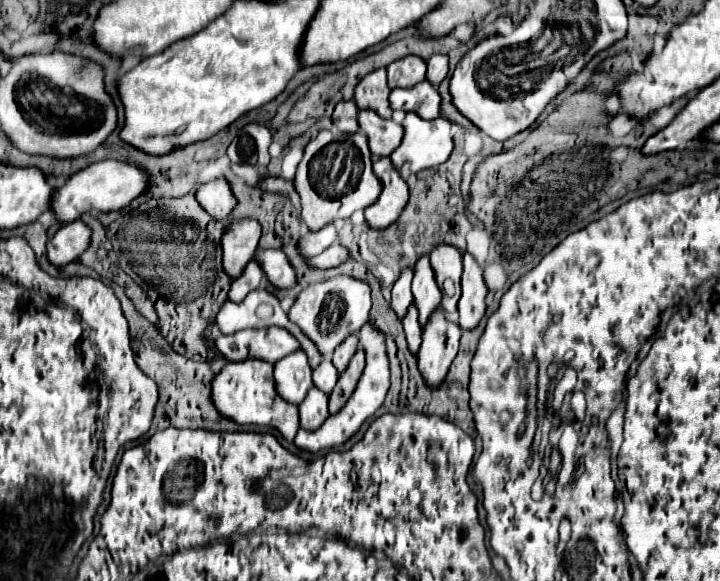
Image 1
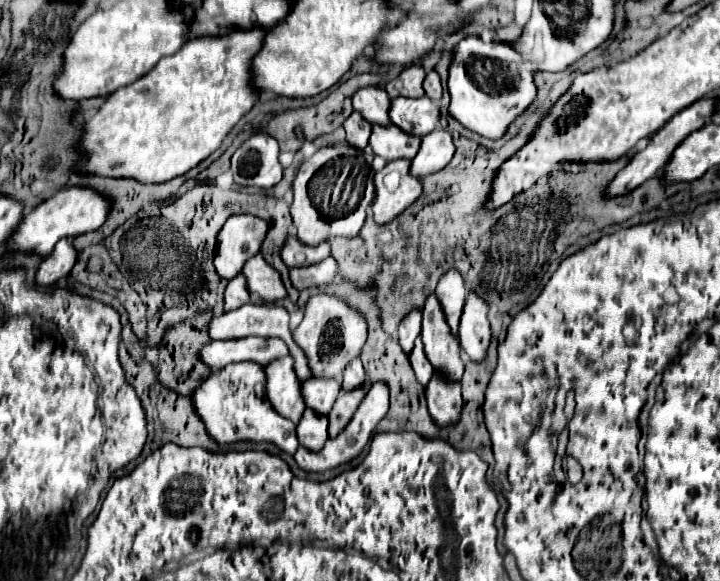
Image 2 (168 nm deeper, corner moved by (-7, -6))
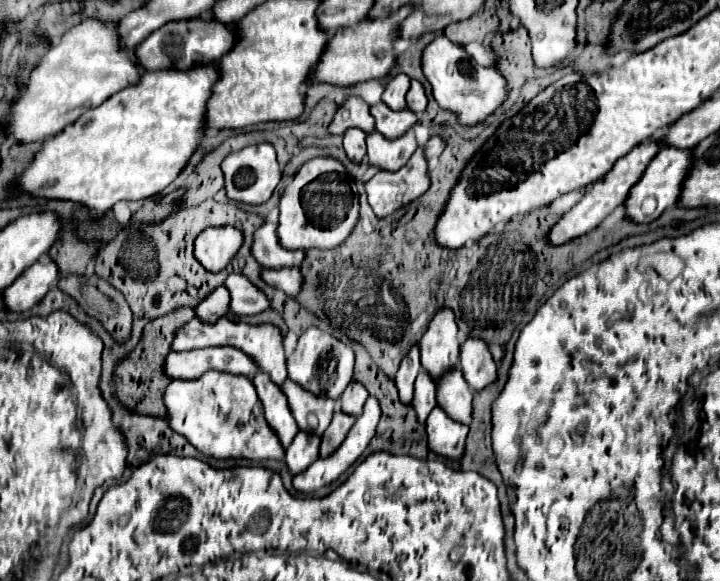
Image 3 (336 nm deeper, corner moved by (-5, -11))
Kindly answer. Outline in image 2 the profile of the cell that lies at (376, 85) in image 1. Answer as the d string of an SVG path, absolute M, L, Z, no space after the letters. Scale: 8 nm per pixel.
M376 85L358 89L352 99L354 111L362 113L362 117L372 125L390 125L390 103L388 93Z

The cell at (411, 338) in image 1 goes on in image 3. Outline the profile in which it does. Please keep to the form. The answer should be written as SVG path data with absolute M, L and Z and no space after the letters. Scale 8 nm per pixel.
M424 370L416 378L416 396L412 400L412 406L416 410L420 424L424 424L428 414L432 412L432 408L438 406L436 404L436 384L432 384L432 380L428 380L428 376L424 376Z

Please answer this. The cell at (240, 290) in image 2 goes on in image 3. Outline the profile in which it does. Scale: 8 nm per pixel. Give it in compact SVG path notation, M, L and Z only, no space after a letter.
M218 286L194 308L194 312L196 318L206 324L214 324L218 318L228 316L228 290L224 286Z

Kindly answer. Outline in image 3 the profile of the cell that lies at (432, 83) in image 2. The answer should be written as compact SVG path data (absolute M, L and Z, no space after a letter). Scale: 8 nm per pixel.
M412 80L410 90L406 94L406 108L412 110L414 114L422 114L426 110L426 94L424 94L424 86L418 80Z

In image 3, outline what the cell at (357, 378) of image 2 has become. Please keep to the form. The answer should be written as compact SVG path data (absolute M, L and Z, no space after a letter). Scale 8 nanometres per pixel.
M354 380L352 384L348 384L348 388L344 390L344 396L340 398L342 410L350 416L360 416L364 404L366 404L366 398L368 398L368 390L364 386L356 384L356 380Z

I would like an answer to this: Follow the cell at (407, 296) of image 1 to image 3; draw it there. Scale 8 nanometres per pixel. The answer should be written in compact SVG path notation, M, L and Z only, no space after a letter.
M412 348L412 352L408 352L408 356L404 358L404 364L400 364L400 370L396 374L396 388L402 404L412 404L414 380L418 372L420 372L420 354L416 352L416 348Z

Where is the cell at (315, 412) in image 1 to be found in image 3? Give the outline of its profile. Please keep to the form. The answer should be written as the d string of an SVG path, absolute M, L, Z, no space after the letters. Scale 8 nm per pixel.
M298 432L292 444L286 448L286 466L290 474L300 474L304 468L308 468L318 458L318 446L320 438L312 436L310 432Z

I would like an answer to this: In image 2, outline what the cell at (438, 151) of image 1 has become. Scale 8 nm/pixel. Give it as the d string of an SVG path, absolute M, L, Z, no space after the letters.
M434 129L432 133L422 137L420 151L412 159L410 175L424 177L428 173L436 173L444 169L454 157L454 143L452 135L444 129Z

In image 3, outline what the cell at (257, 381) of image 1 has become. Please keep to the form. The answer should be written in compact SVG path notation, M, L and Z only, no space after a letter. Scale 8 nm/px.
M206 372L196 380L172 380L164 390L168 426L184 436L196 450L212 458L282 460L284 448L268 428L254 384L246 376Z

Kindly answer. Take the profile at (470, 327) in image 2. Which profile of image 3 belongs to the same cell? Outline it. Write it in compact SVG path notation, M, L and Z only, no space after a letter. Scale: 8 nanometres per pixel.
M466 340L460 350L460 364L466 382L476 390L484 390L496 380L496 362L482 340Z

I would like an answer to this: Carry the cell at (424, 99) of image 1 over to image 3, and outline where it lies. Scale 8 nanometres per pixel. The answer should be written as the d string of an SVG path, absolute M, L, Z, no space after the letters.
M384 102L376 104L370 108L370 114L374 116L376 120L376 132L380 132L382 136L386 138L398 138L402 136L408 128L412 128L416 124L416 114L410 112L410 110L398 110L398 112L392 112L388 110L388 106Z

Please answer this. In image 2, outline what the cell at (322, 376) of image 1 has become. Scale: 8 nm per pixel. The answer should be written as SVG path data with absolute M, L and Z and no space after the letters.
M310 377L308 381L302 383L302 397L306 399L306 405L314 411L322 411L324 415L328 415L340 391L342 387L336 379Z

